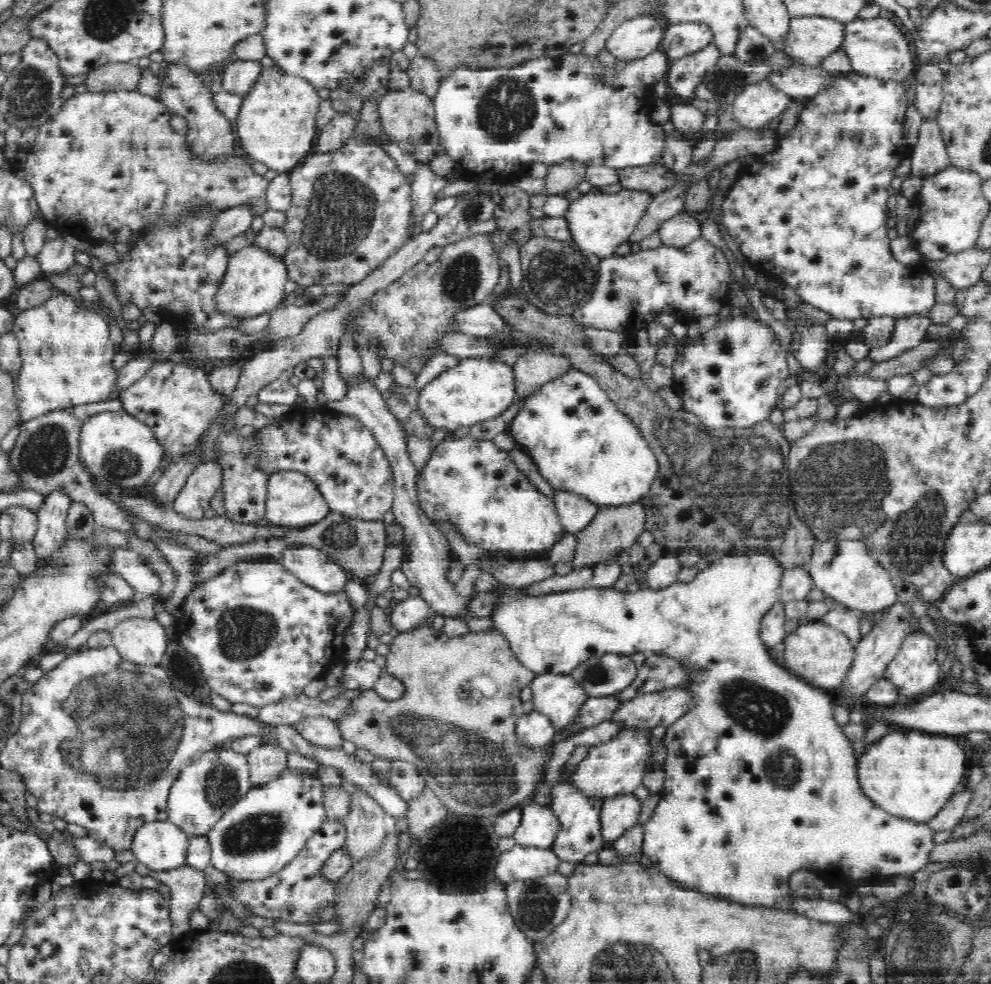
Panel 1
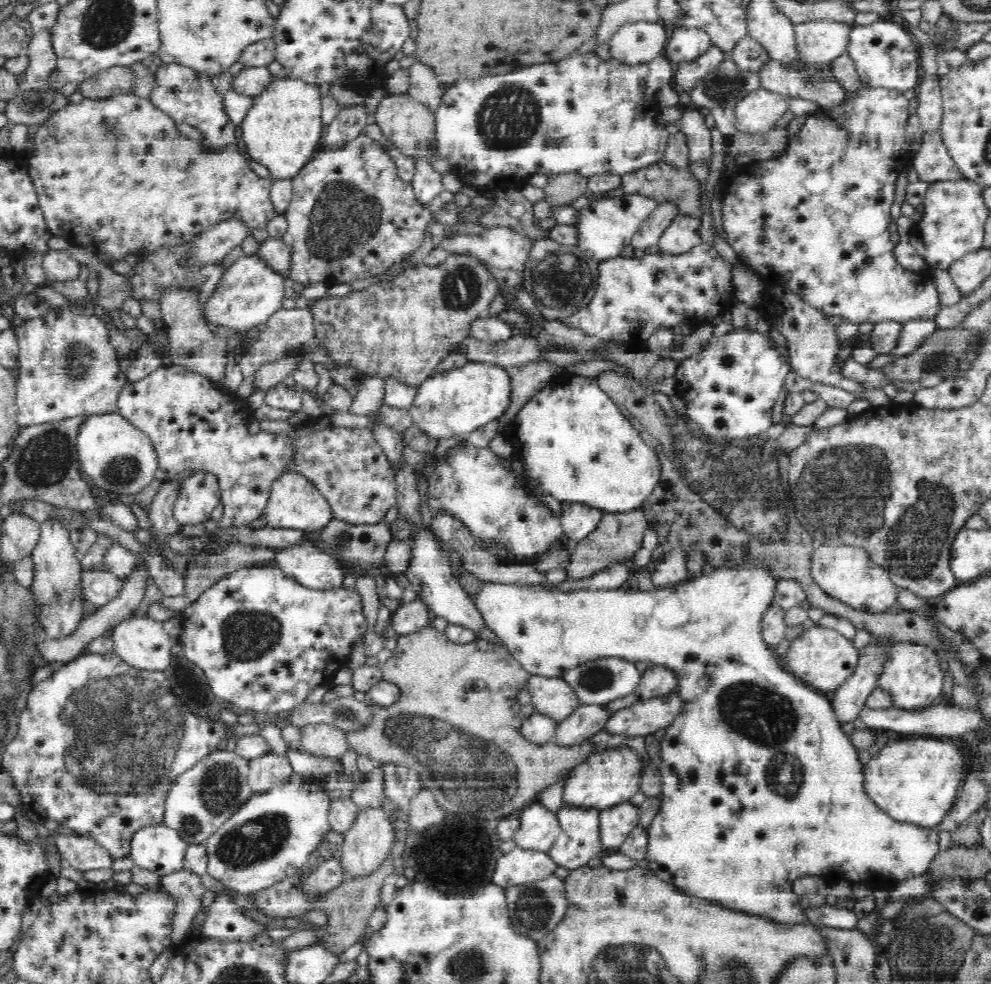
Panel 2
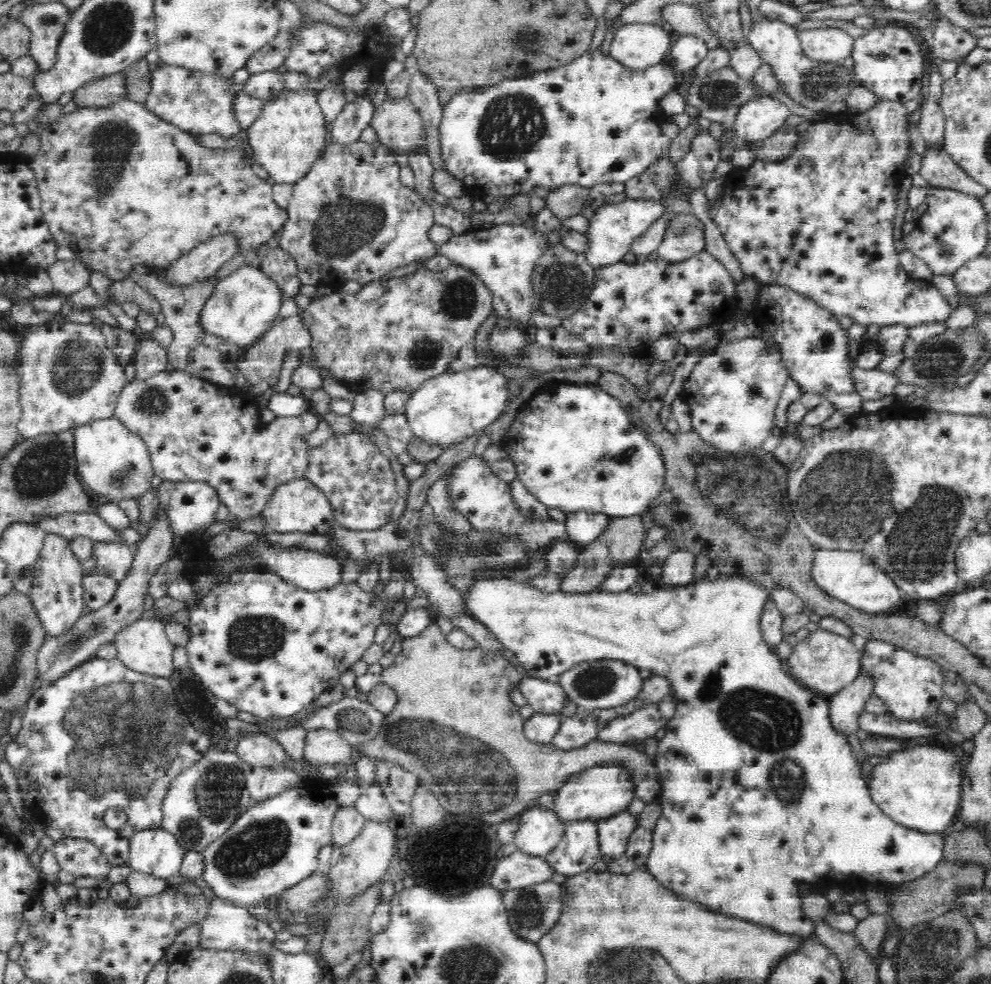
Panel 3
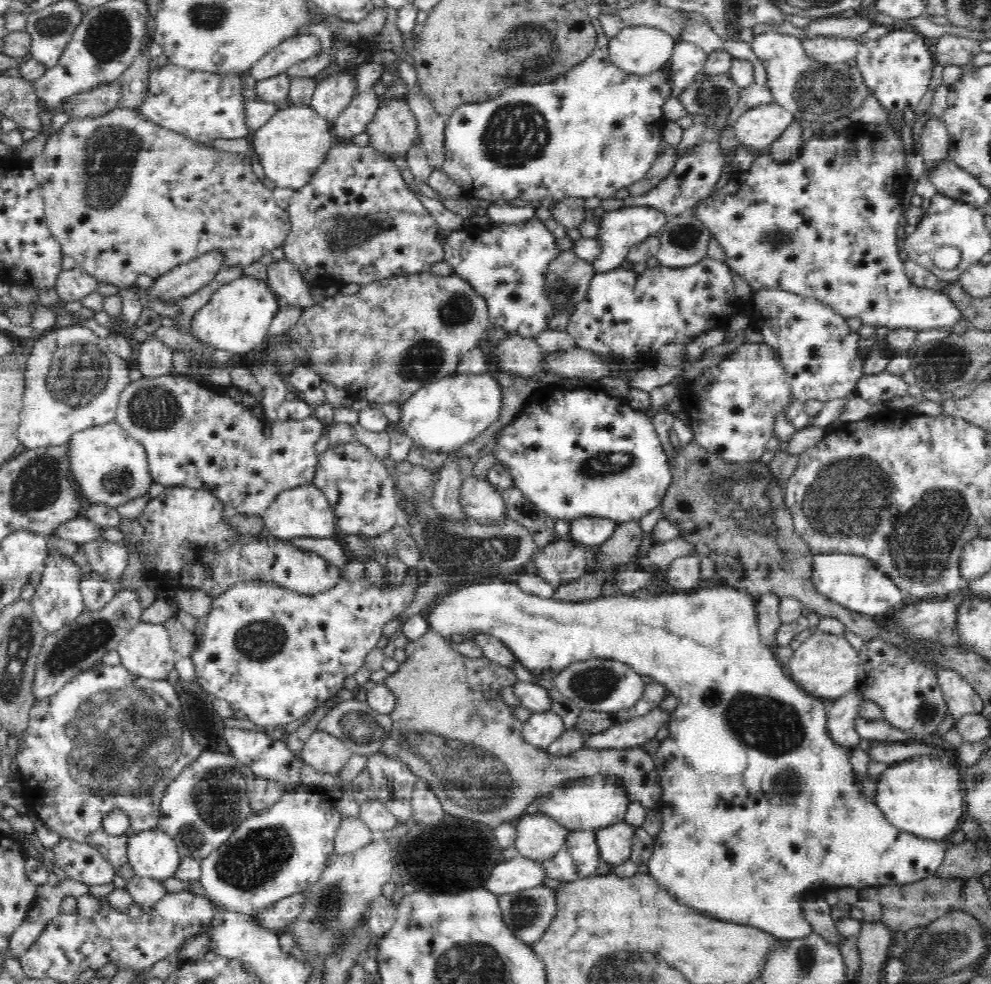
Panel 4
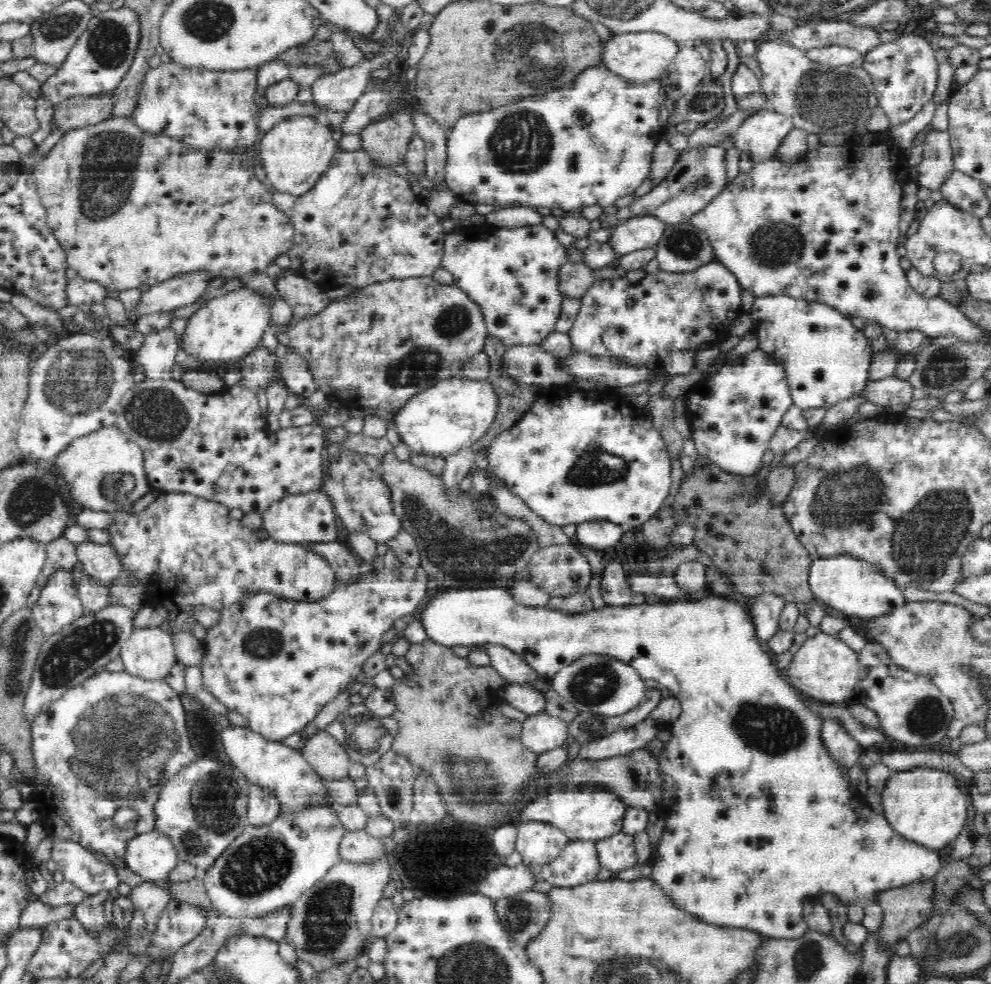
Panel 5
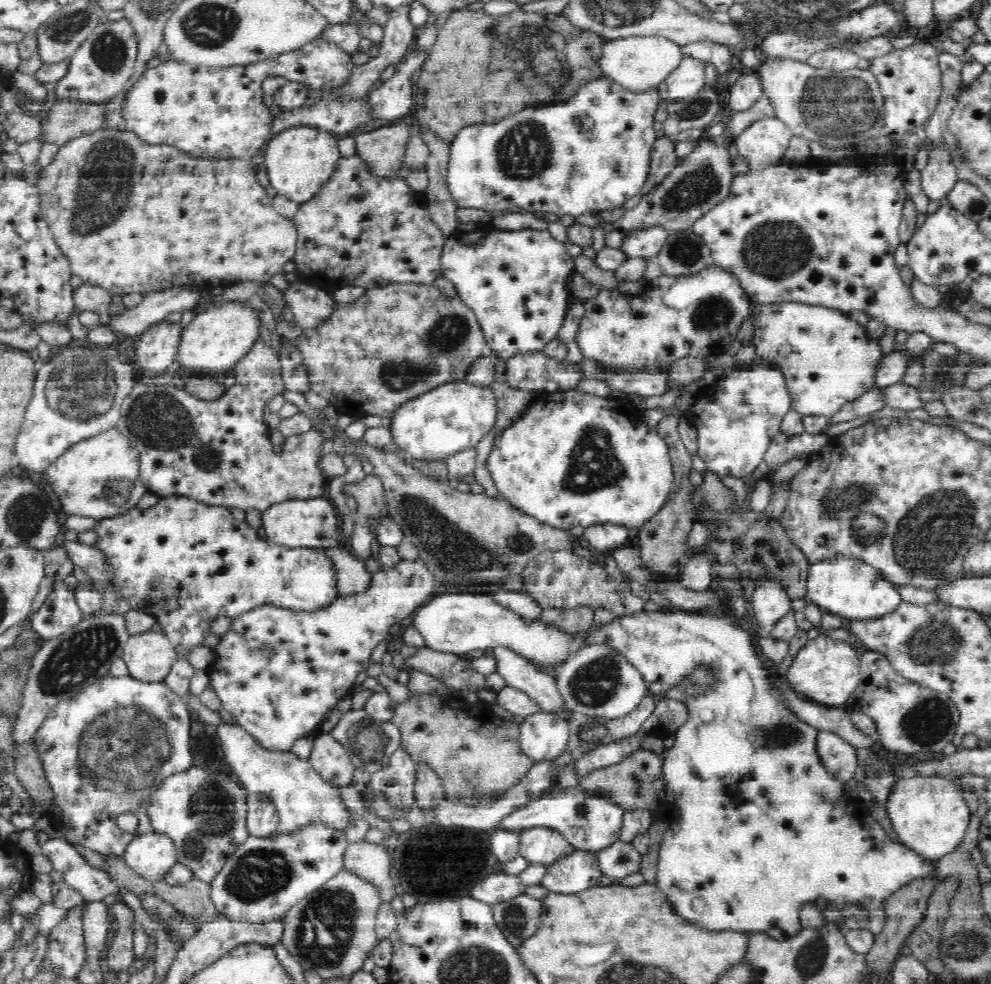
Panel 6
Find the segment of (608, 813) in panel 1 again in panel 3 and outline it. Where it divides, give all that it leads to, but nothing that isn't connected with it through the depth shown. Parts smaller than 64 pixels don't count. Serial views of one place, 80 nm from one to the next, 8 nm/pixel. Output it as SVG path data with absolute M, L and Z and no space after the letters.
M628 812L597 824L600 854L606 862L620 860L627 851L630 836L639 824Z

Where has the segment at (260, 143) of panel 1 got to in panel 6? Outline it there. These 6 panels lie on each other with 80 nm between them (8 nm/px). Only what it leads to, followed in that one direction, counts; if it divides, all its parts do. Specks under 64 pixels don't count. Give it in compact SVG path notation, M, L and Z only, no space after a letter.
M296 127L276 134L262 154L276 196L298 206L309 204L314 197L320 196L321 190L333 180L343 157L336 139L332 134L312 127Z

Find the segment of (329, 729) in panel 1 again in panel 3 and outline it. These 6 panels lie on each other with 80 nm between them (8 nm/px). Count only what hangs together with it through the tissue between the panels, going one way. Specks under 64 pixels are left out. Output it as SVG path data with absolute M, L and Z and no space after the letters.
M311 729L304 740L304 758L314 768L340 766L354 752L336 731Z

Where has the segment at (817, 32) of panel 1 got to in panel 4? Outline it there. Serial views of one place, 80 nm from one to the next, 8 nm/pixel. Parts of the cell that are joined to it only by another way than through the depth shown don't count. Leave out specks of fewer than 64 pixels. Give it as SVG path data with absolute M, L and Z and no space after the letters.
M819 38L803 42L805 54L821 64L846 63L858 58L858 43L838 38Z

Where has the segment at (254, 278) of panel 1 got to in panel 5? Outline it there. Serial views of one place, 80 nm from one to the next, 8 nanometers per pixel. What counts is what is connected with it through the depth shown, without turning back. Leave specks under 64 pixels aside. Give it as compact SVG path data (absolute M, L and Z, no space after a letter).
M246 288L216 297L190 317L181 335L180 348L188 356L205 362L203 366L207 366L206 371L222 373L228 362L231 364L240 360L261 344L262 335L271 322L270 307L259 296L249 294Z

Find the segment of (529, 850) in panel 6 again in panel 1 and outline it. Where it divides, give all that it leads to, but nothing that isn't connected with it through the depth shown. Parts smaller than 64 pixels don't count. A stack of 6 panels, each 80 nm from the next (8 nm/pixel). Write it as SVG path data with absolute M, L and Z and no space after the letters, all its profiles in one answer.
M530 803L521 811L521 821L513 838L523 847L550 849L560 831L561 822L551 808Z

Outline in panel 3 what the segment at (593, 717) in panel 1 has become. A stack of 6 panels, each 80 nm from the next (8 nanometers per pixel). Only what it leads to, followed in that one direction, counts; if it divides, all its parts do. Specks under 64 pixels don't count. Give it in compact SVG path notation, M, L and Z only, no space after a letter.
M578 710L570 718L564 718L562 727L551 741L551 748L559 752L570 752L570 750L584 748L586 744L596 741L599 726L592 717L584 710Z

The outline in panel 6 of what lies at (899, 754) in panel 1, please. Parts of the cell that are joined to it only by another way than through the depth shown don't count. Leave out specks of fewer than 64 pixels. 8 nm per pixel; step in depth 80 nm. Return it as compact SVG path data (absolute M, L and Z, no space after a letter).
M936 778L897 779L885 809L902 844L932 864L958 850L972 818L958 783Z

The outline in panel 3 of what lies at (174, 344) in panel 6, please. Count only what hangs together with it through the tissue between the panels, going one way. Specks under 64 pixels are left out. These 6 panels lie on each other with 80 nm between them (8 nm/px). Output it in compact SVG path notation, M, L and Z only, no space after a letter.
M147 338L136 350L132 363L137 370L136 379L150 378L156 373L167 372L169 366L167 348L163 348L156 339Z

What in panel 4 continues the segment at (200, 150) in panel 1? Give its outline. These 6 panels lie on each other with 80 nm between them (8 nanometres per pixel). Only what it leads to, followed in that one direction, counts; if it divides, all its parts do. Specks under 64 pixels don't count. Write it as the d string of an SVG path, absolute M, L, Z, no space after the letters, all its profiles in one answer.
M167 63L148 74L146 96L138 108L138 117L154 128L166 129L198 145L211 146L216 140L250 138L252 127L247 122L248 100L244 78L249 71L210 73L190 70Z

